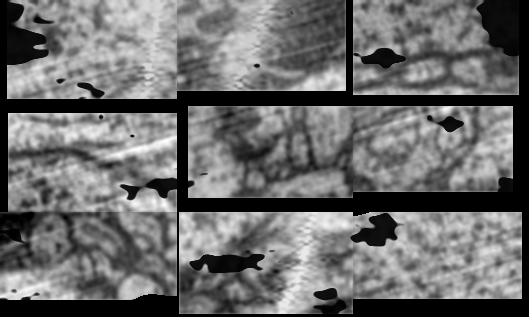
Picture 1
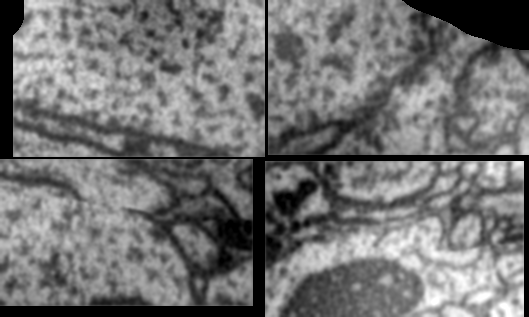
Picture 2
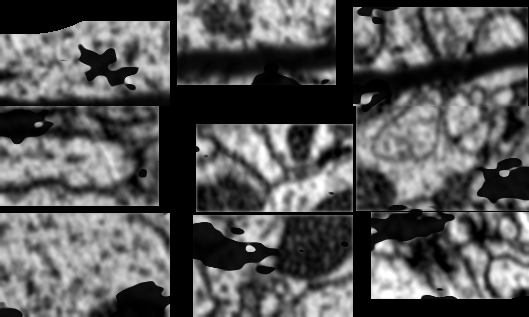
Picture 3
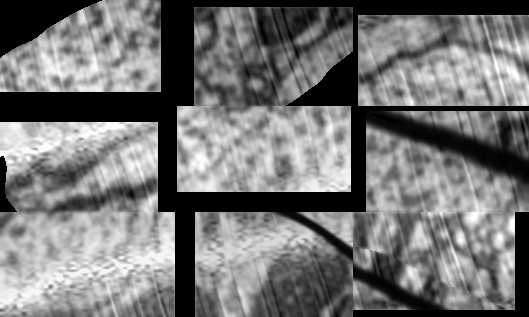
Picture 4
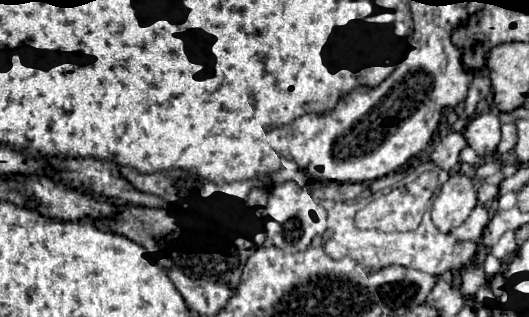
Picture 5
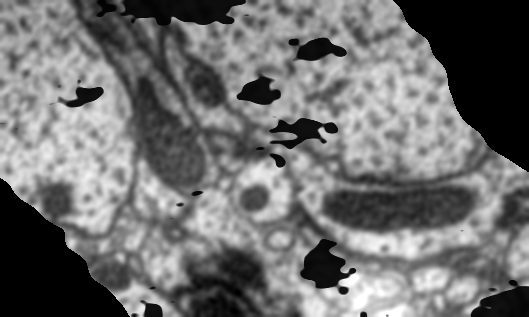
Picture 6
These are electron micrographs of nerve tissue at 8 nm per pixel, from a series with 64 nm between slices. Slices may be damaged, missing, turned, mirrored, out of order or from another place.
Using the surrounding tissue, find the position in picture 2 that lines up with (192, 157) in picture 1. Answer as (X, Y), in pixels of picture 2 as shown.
(399, 135)

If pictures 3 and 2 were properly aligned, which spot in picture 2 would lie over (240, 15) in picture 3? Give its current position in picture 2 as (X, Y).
(311, 49)

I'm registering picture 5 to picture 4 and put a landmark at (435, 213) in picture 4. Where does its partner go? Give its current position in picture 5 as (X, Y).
(469, 141)

